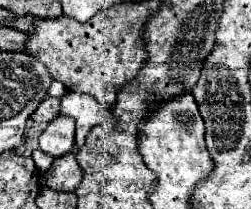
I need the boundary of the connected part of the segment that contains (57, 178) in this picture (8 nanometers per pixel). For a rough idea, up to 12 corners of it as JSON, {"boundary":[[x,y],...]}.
{"boundary":[[75,155],[51,163],[45,177],[51,189],[71,193],[83,171]]}

